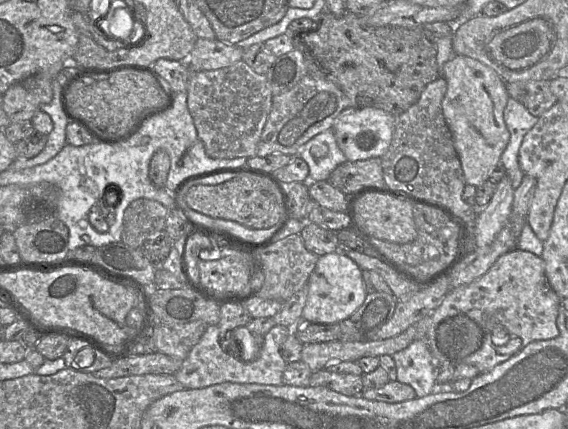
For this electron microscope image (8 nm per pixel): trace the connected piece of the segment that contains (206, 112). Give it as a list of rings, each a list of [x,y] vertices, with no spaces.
[[[243,60],[216,70],[190,71],[186,93],[189,112],[210,157],[232,159],[256,155],[272,107],[266,75],[256,73]]]

